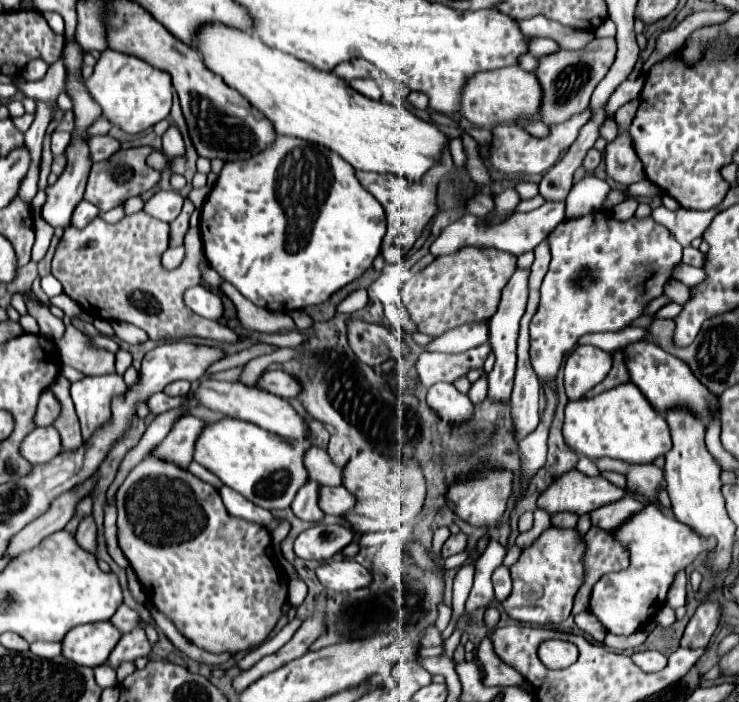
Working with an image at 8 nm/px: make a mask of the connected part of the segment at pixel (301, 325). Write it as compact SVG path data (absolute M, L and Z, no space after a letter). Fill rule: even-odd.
M295 310L287 313L294 320L297 329L304 330L312 327L312 318L310 318L303 310Z

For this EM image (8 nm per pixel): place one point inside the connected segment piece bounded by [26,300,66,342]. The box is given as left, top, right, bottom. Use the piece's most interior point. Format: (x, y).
(50, 326)

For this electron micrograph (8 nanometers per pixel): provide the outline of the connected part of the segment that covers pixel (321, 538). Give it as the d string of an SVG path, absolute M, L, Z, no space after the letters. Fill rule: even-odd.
M324 524L300 532L294 540L294 552L298 558L332 558L338 550L354 540L354 532L346 526Z

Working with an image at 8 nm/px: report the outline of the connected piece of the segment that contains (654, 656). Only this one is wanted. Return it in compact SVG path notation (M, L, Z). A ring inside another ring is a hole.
M644 650L644 652L634 652L632 660L636 666L640 666L644 672L658 672L666 666L668 658L656 650Z

